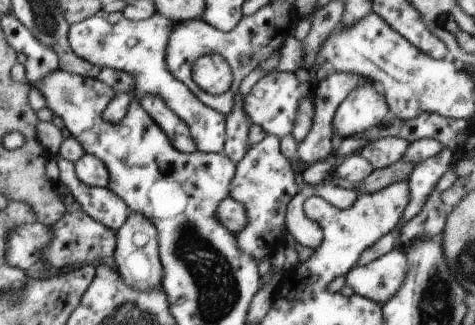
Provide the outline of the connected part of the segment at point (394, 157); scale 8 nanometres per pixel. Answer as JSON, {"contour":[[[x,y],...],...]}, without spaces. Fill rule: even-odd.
{"contour":[[[385,137],[366,144],[358,154],[370,164],[373,170],[382,169],[400,161],[409,144],[410,142],[401,137]]]}

